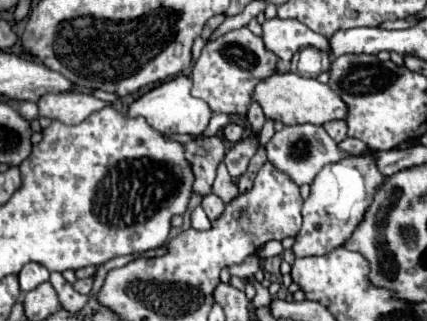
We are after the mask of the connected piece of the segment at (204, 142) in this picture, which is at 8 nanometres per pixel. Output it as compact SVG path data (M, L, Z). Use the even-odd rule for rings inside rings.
M199 136L195 140L189 140L183 144L185 158L191 164L191 170L195 174L193 182L193 194L209 194L211 184L217 174L217 166L221 164L225 156L225 144L221 136Z

